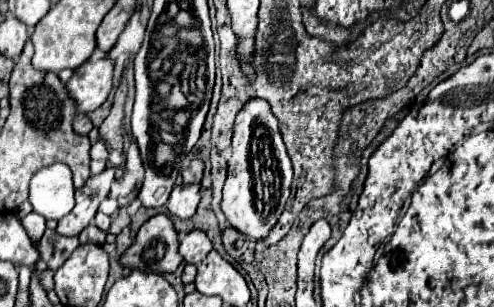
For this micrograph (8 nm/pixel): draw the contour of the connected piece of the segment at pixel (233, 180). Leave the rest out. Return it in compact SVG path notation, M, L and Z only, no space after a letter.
M252 99L236 115L232 135L232 159L228 161L228 179L222 197L222 211L230 227L256 241L266 239L284 211L286 199L290 195L290 183L292 163L286 155L278 121L264 99Z

